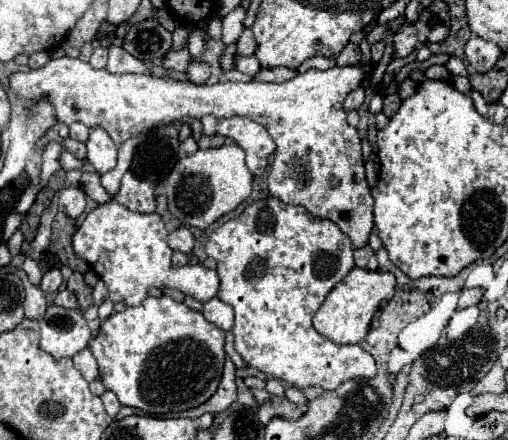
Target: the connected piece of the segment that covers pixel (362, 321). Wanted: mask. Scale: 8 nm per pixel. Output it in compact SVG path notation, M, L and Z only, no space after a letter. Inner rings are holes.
M353 268L333 290L331 294L327 296L327 300L323 302L323 306L315 312L313 316L313 326L319 334L323 334L325 338L329 338L331 342L337 342L337 344L359 344L365 334L369 332L369 326L371 326L371 320L373 320L373 314L375 310L383 304L383 302L389 302L395 294L395 276L391 272L381 272L381 270L365 270L365 268Z

